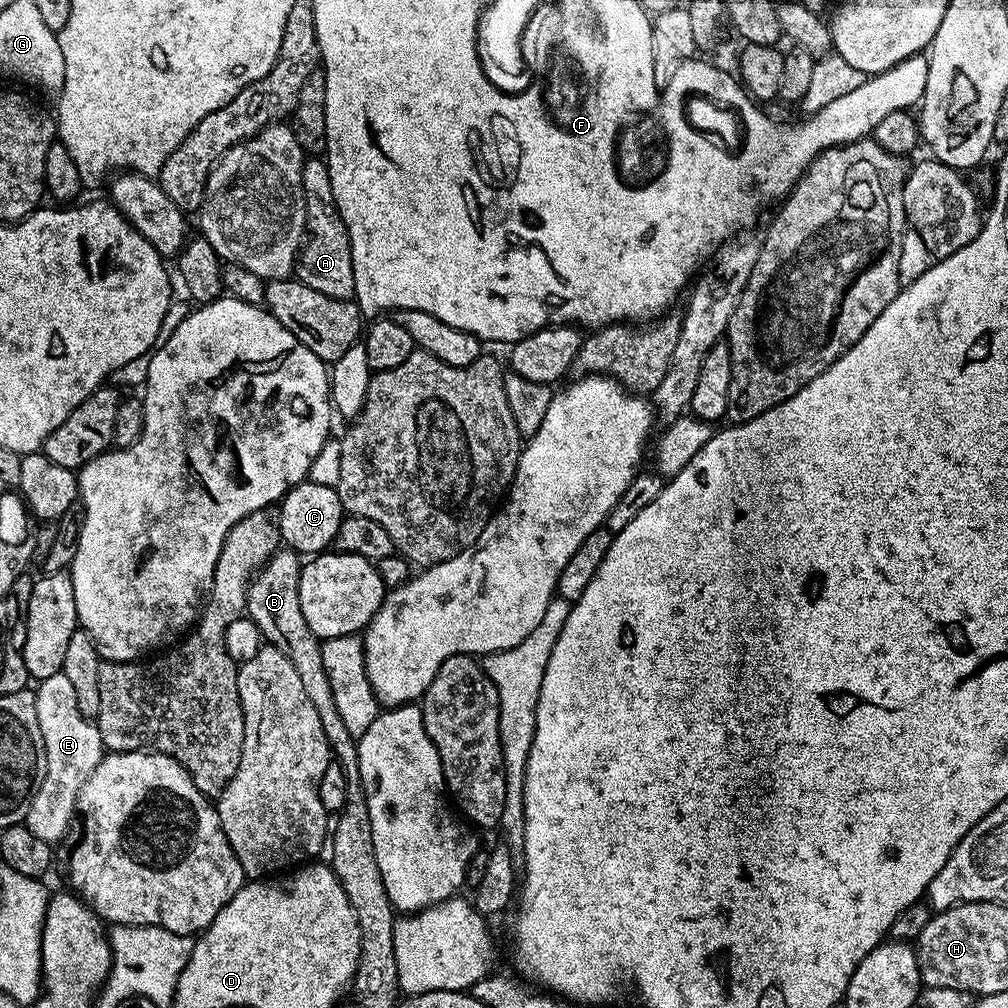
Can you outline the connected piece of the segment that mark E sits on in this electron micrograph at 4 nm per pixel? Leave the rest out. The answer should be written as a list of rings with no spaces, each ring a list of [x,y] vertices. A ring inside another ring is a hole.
[[[63,670],[39,681],[34,691],[38,726],[46,746],[46,778],[42,778],[42,786],[38,794],[34,794],[34,802],[30,802],[26,823],[30,830],[34,830],[34,834],[38,834],[38,838],[57,842],[67,834],[71,824],[73,827],[80,791],[86,786],[90,774],[94,774],[98,762],[106,755],[106,749],[100,737],[100,729],[91,719],[85,718],[82,710],[78,710],[74,686]]]

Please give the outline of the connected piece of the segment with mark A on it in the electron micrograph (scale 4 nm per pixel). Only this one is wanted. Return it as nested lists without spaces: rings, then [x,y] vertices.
[[[305,159],[302,170],[302,190],[306,198],[308,217],[304,227],[306,239],[300,245],[300,254],[296,257],[295,279],[318,290],[318,294],[326,294],[330,298],[339,300],[353,299],[356,291],[354,290],[354,262],[350,250],[350,238],[336,209],[327,159]]]

